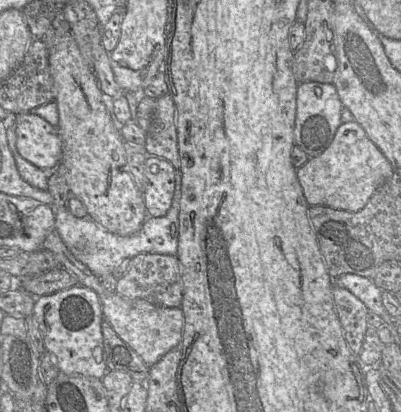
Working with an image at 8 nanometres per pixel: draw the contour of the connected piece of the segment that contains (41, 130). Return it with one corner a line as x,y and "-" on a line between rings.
32,113
16,114
16,147
19,154
40,169
62,163
63,144
57,126

